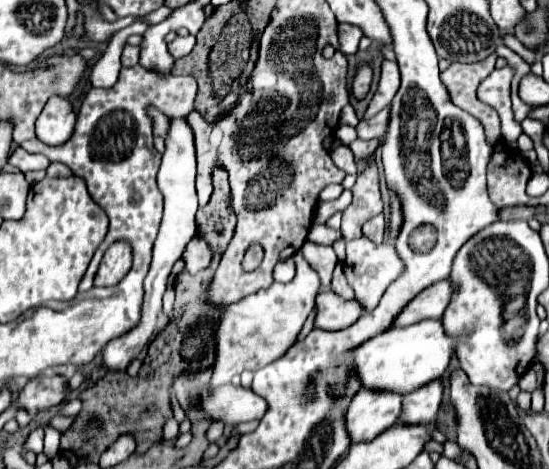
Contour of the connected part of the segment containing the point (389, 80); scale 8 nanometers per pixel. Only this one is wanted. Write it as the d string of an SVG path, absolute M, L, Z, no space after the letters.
M385 61L383 69L381 69L381 81L379 81L377 95L373 97L365 117L373 117L377 111L387 107L391 103L393 95L397 93L397 89L399 89L399 69L397 69L397 63Z

